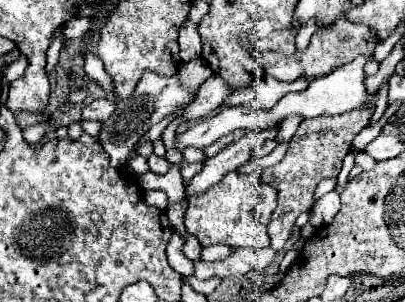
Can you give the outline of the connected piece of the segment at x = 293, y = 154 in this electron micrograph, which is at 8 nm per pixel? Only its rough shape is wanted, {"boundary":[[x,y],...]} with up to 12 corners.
{"boundary":[[374,106],[304,120],[284,160],[262,170],[278,190],[274,250],[312,210],[318,182],[340,174]]}

